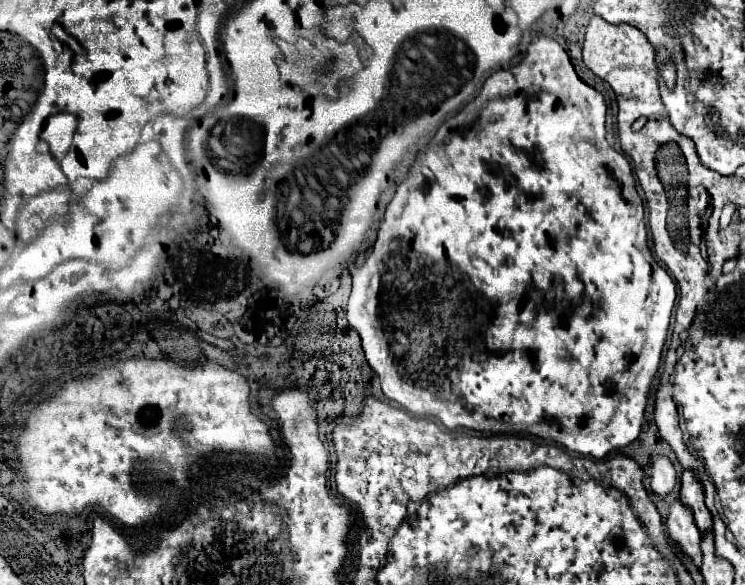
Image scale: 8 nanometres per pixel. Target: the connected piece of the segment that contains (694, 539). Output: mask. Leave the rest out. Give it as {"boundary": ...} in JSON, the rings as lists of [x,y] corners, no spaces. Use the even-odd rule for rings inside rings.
{"boundary":[[[673,497],[669,503],[667,531],[669,531],[669,537],[681,547],[681,551],[689,555],[695,561],[695,565],[699,567],[701,565],[701,549],[699,549],[701,533],[695,525],[695,519],[691,517],[691,509],[679,503],[677,497]]]}

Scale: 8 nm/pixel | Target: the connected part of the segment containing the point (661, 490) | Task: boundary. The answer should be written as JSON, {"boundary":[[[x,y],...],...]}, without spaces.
{"boundary":[[[665,455],[653,457],[653,463],[651,463],[651,489],[657,495],[667,497],[675,487],[677,487],[677,473],[675,473],[673,463],[669,461],[669,457],[665,457]]]}

